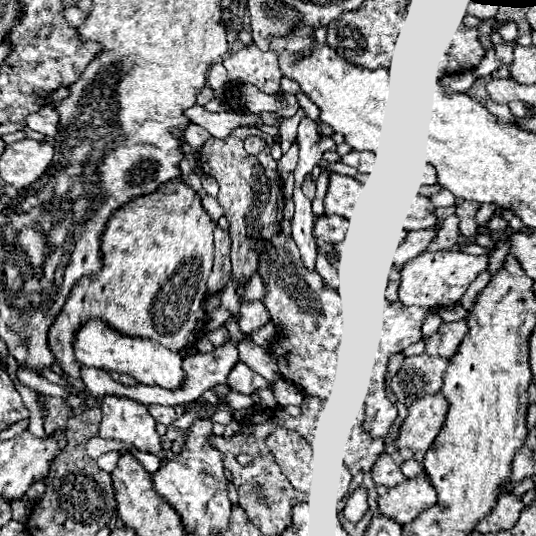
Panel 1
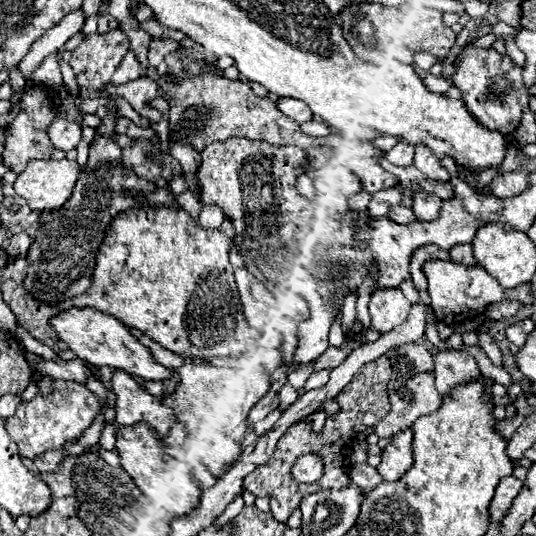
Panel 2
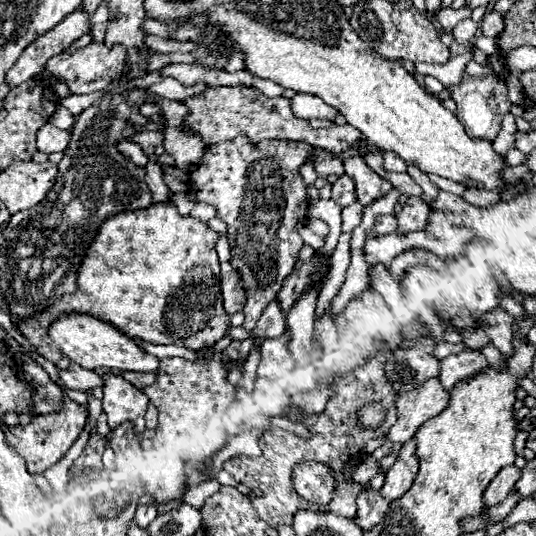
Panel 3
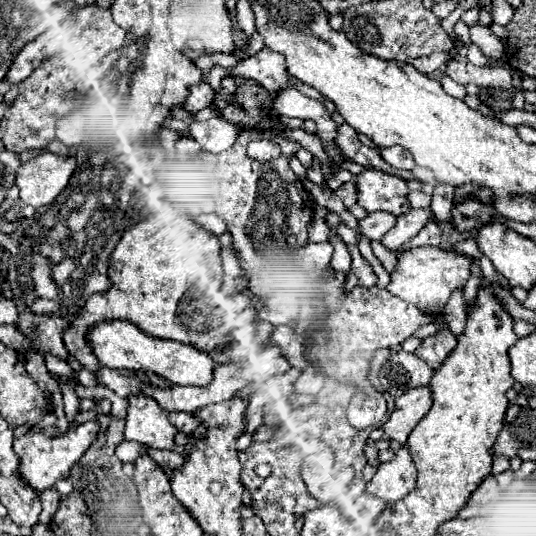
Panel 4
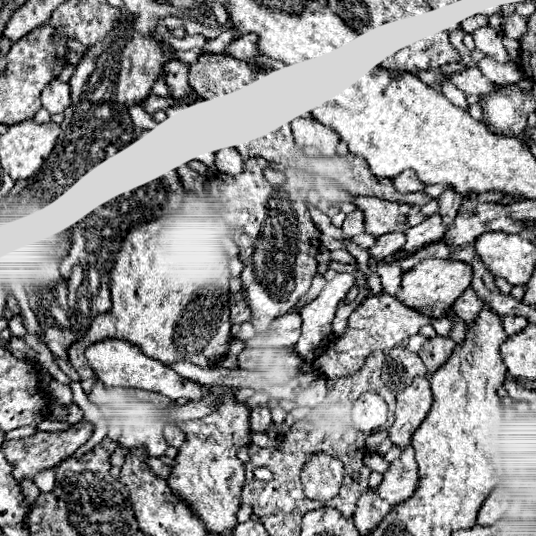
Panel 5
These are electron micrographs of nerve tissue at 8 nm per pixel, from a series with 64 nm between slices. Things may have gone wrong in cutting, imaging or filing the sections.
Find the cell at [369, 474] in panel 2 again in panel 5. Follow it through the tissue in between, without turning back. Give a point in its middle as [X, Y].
[371, 512]

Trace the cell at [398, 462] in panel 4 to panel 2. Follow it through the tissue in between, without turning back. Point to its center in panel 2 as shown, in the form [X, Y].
[398, 457]

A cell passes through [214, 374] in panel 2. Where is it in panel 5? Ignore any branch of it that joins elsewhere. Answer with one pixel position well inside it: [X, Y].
[209, 477]

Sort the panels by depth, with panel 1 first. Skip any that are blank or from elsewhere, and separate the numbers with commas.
1, 4, 5, 3, 2

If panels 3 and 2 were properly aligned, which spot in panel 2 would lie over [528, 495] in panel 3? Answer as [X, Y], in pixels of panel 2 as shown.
[529, 511]

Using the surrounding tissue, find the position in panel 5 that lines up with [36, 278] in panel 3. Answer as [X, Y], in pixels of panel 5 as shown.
[70, 292]

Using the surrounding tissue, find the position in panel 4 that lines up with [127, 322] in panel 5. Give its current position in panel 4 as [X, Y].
[124, 300]

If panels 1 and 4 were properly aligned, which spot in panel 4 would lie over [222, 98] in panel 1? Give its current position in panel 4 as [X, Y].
[224, 101]

